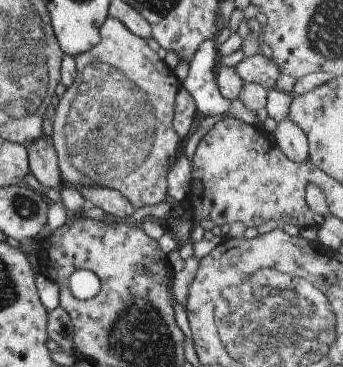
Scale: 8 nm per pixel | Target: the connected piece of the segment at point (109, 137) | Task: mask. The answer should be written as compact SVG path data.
M107 17L99 29L99 42L93 48L85 51L83 54L77 55L75 58L75 74L74 83L65 90L61 100L54 108L50 108L52 118L52 136L51 144L57 157L57 168L61 177L62 185L78 188L80 185L98 185L108 187L120 192L130 205L135 209L141 206L154 206L165 201L166 182L165 176L168 169L165 168L166 159L171 156L176 158L178 155L178 143L181 140L171 128L171 119L173 116L173 101L176 92L180 86L172 70L165 66L163 60L157 56L157 52L153 52L147 46L147 42L141 40L138 36L131 34L117 19Z

